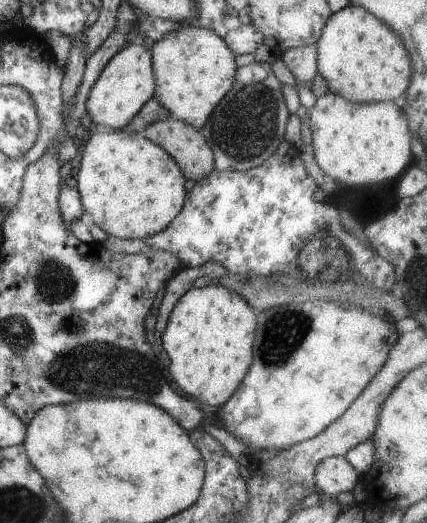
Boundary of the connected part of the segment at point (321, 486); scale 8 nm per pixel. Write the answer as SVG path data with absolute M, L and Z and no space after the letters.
M330 456L318 462L314 472L316 490L334 497L339 492L349 492L360 481L355 469L344 456Z

